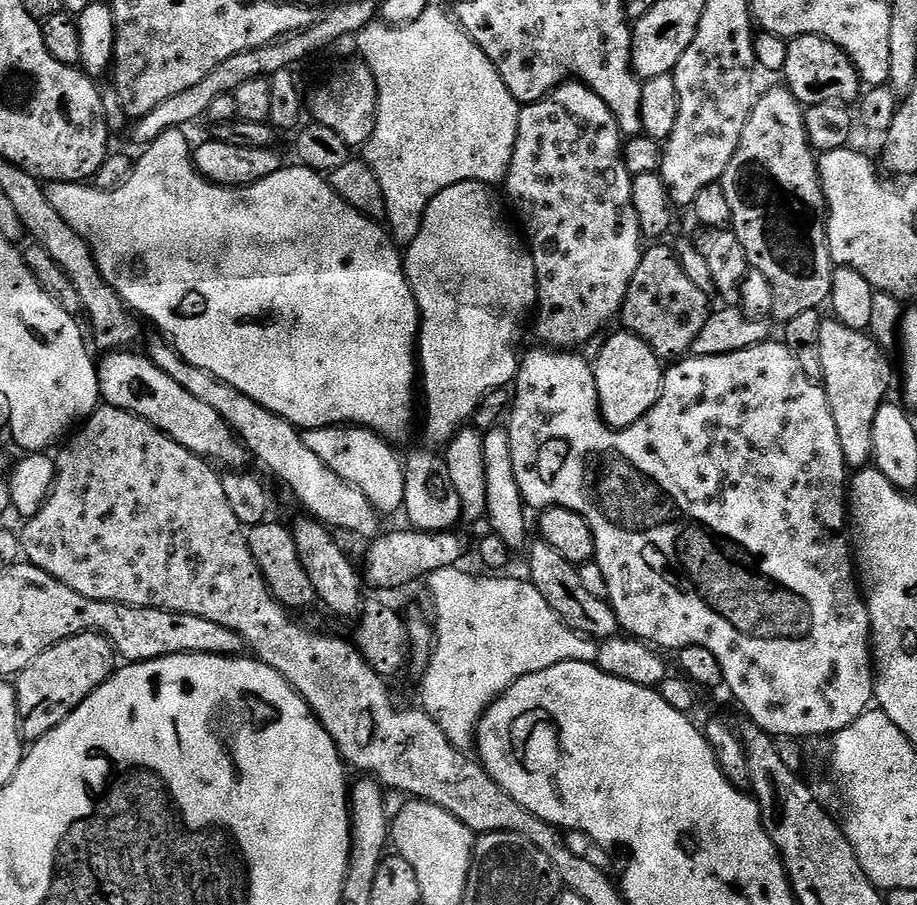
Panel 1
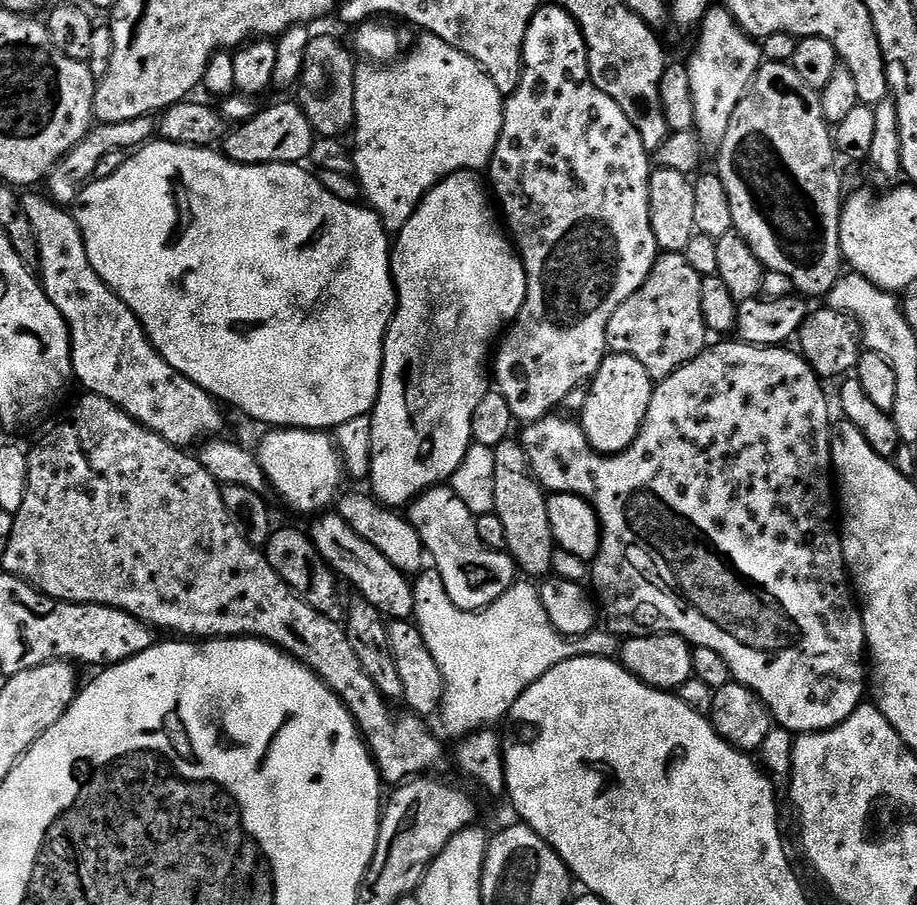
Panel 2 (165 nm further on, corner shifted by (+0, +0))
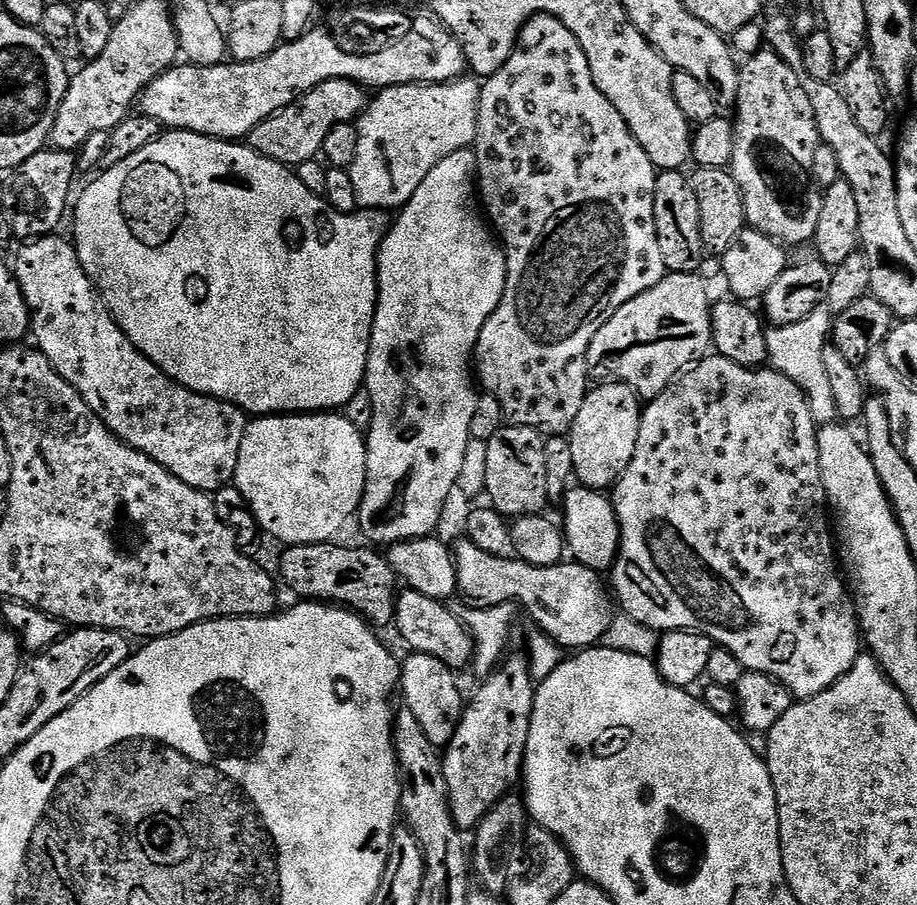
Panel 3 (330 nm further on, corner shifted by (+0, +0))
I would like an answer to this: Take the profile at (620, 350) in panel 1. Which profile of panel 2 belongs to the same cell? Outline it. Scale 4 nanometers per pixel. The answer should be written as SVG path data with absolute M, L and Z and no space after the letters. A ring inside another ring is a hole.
M617 352L605 356L602 366L588 384L586 406L578 416L592 449L605 456L627 450L640 433L646 410L650 410L653 391L652 376L638 358Z

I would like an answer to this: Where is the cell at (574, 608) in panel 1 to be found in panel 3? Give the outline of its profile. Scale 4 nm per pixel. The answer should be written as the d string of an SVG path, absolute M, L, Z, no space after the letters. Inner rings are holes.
M508 424L500 428L494 438L486 441L486 466L484 487L487 503L502 513L505 518L539 516L549 507L546 492L545 437L526 426Z

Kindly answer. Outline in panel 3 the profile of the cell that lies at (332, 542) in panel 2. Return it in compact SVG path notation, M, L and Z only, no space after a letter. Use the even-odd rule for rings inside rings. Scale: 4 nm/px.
M405 587L396 597L396 619L394 628L400 631L400 636L409 644L412 652L430 654L453 670L461 670L473 663L476 655L476 641L463 619L448 609L449 605L442 600L426 598L426 594L418 594L414 589Z

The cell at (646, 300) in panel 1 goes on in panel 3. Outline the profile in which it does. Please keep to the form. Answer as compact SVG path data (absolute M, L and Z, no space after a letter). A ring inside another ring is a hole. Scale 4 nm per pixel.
M668 272L658 286L650 286L650 290L638 294L638 298L630 298L630 302L618 309L614 318L594 334L594 342L590 342L588 370L591 379L630 386L644 402L658 398L658 394L665 392L673 380L709 355L713 301L708 300L707 287L704 277L697 273Z

